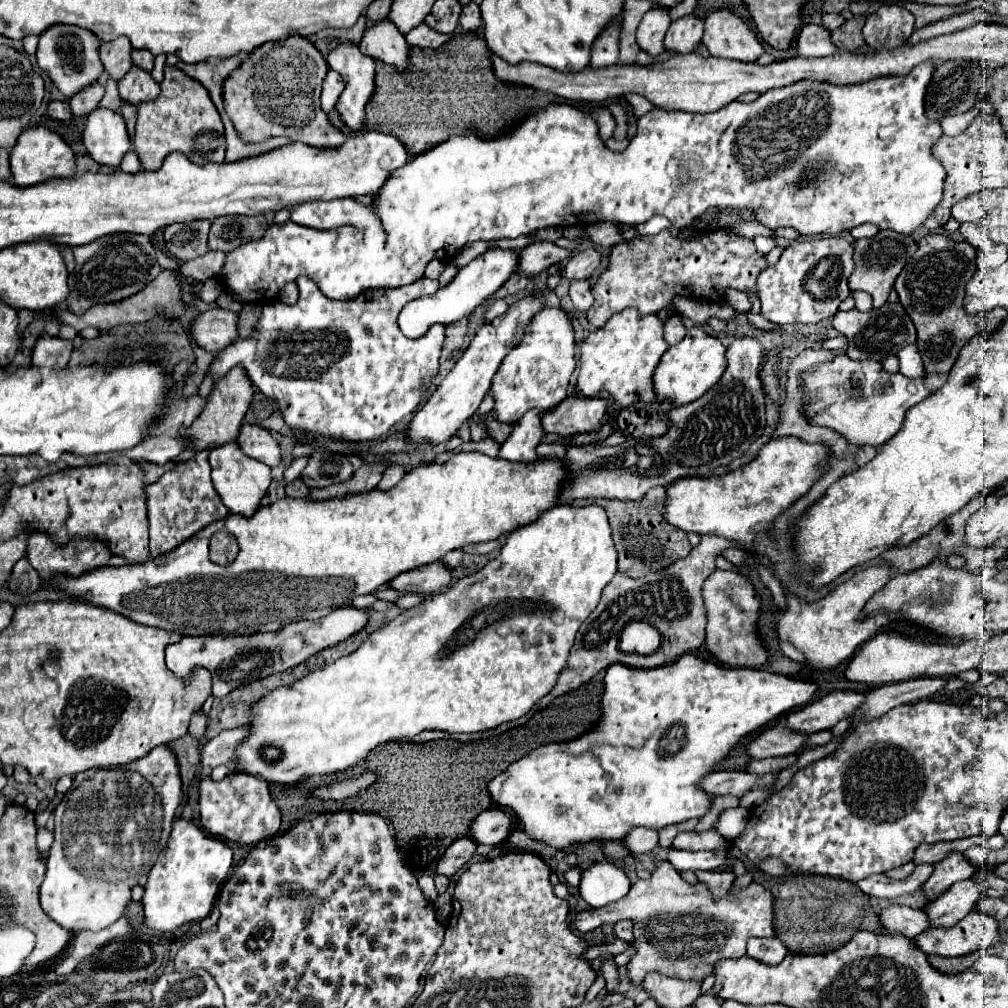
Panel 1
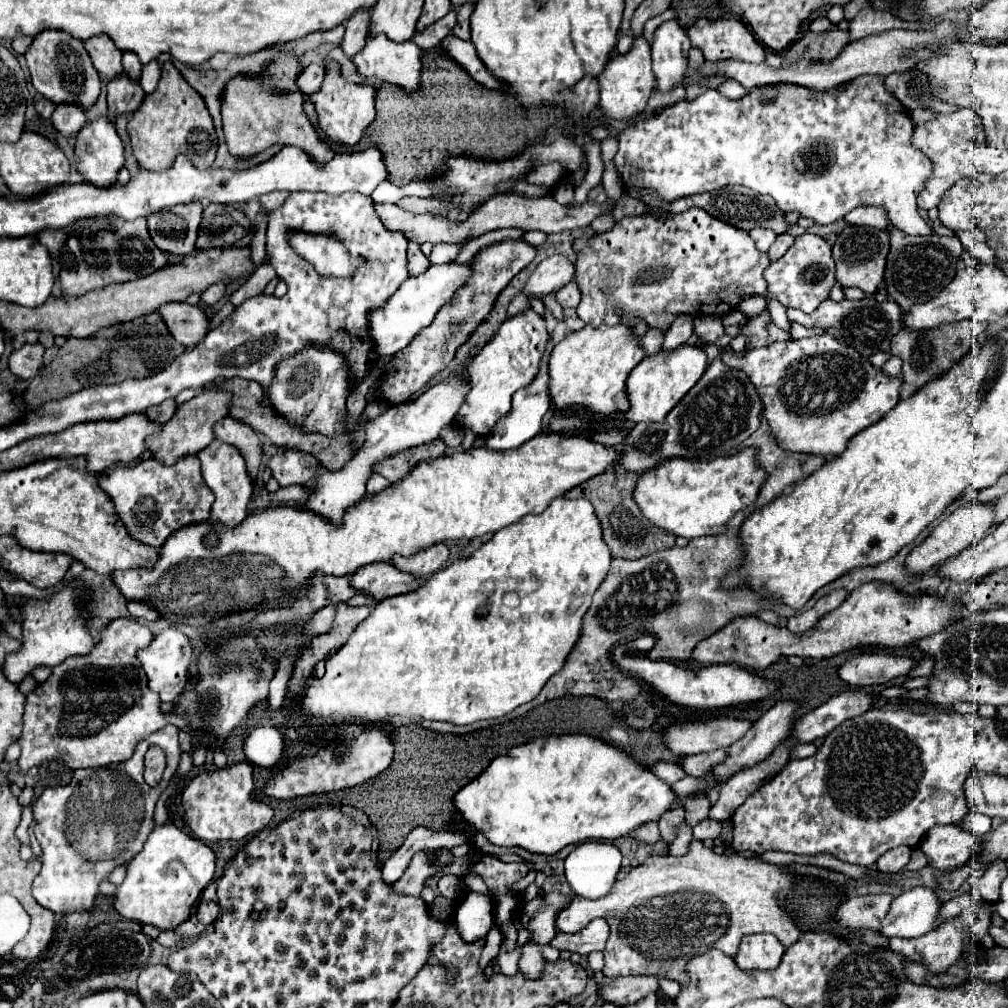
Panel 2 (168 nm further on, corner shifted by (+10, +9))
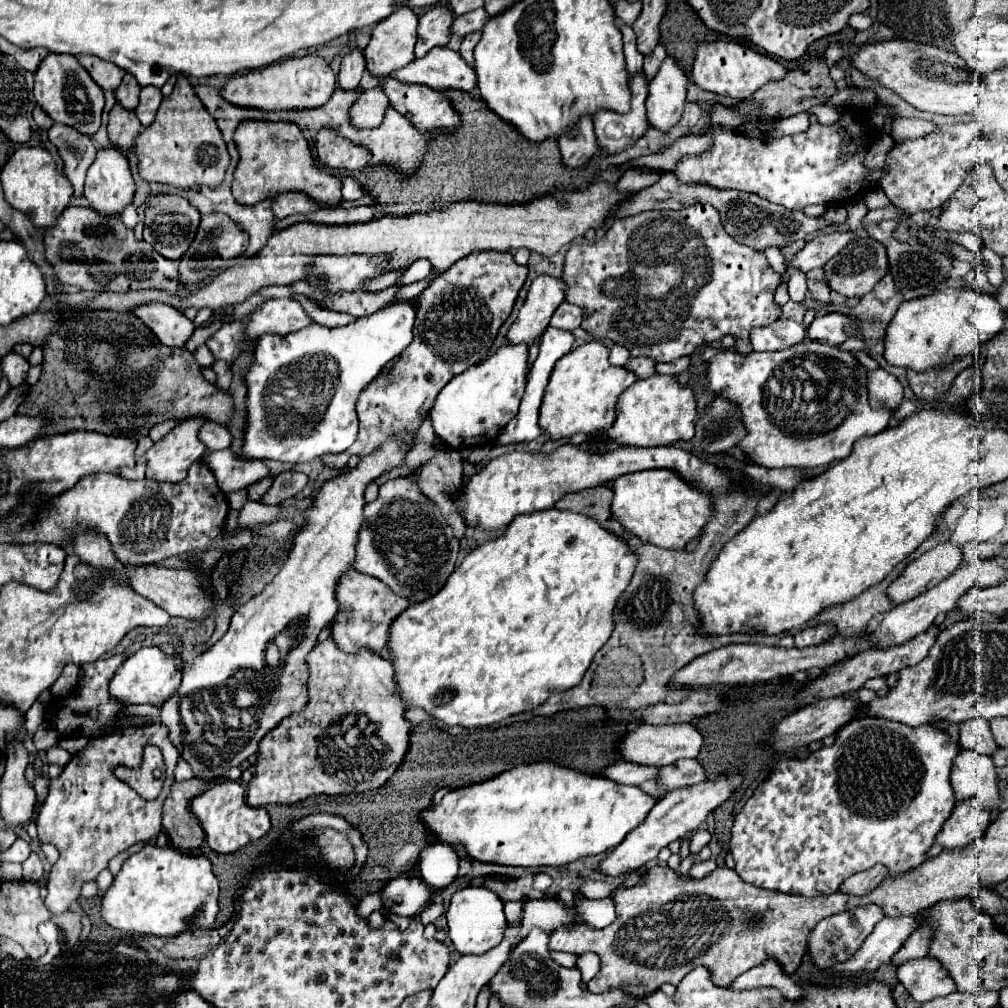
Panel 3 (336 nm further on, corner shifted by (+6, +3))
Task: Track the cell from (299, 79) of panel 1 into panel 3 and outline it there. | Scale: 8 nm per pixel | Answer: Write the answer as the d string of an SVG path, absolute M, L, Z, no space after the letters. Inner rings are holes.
M242 121L234 131L234 143L240 153L240 161L234 171L234 197L242 205L254 205L264 199L272 199L278 191L304 191L318 203L338 203L340 179L320 171L310 153L310 143L302 129L294 123L274 121Z

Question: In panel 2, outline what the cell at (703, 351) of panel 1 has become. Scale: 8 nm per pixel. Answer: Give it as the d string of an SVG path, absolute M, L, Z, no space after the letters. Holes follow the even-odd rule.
M682 345L676 351L660 351L654 359L644 359L634 367L626 379L626 395L630 409L626 421L630 423L662 423L666 415L678 405L678 401L696 385L706 371L706 355L700 347Z

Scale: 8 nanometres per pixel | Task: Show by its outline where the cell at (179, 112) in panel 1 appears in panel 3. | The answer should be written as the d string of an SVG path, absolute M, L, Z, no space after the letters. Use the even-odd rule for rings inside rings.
M178 81L172 95L162 103L152 125L144 127L136 137L138 171L144 181L166 183L178 189L192 189L196 185L220 185L230 163L226 143L216 121L198 103L188 81Z

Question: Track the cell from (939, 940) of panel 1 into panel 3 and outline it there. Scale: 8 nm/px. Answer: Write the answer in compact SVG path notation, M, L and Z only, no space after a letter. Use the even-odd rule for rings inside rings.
M922 957L898 967L898 979L916 1001L930 1001L956 991L956 985L938 959Z

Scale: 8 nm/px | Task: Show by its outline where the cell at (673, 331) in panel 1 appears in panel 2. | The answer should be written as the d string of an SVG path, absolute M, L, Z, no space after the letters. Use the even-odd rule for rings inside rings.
M648 329L648 333L640 339L640 347L644 349L646 357L650 355L656 355L660 351L660 345L662 345L662 339L664 339L664 333L660 331L654 331L654 329Z

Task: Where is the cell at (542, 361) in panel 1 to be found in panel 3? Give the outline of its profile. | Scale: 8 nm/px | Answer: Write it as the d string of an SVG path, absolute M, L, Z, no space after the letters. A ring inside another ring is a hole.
M526 343L502 345L486 361L472 365L466 373L460 373L450 381L442 393L438 393L436 403L430 411L434 433L454 449L464 449L472 445L492 445L498 433L516 417L520 399L526 389L530 371L530 351Z

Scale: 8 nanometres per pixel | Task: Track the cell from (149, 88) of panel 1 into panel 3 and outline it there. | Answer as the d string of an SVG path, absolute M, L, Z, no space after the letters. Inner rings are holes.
M114 105L108 117L108 137L110 143L128 151L134 145L134 139L142 131L142 123L136 117L134 109L122 109L122 105Z

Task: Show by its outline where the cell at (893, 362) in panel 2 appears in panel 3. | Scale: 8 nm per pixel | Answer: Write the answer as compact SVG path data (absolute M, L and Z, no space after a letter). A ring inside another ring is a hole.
M884 369L868 373L868 393L870 393L870 405L874 407L884 405L892 411L900 405L904 397L904 389L900 387L898 379Z

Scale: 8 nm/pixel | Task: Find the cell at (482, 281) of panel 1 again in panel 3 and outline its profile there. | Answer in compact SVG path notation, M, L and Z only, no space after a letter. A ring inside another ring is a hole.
M400 299L384 305L372 315L360 317L346 327L322 327L312 323L286 337L262 335L254 351L254 359L246 373L248 381L248 429L242 459L278 459L288 463L304 463L326 453L348 449L358 433L356 401L360 391L374 381L382 367L398 357L412 343L412 327L416 321L416 299Z

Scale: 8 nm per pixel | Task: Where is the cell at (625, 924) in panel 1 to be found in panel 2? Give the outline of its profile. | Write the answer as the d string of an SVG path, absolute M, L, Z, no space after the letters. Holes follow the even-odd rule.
M594 919L582 931L574 933L574 935L558 933L550 941L550 945L558 951L588 955L592 951L604 951L606 941L608 941L608 923L604 919Z

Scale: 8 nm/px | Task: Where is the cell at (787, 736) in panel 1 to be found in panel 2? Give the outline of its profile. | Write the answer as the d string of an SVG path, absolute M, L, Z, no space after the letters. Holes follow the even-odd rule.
M702 719L672 725L662 733L662 741L674 755L694 755L714 749L728 749L748 729L750 721L742 719Z

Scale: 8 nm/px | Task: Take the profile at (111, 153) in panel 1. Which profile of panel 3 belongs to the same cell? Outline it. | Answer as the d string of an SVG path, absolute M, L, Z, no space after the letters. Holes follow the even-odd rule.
M114 145L98 149L84 185L84 197L90 207L102 215L120 215L122 209L132 203L132 195L134 181L124 151Z

